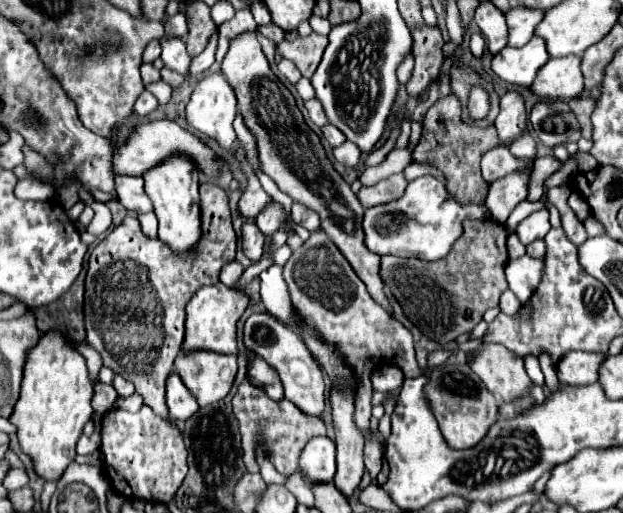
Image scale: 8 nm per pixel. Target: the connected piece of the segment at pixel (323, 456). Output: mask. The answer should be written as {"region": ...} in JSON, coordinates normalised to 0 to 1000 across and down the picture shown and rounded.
{"region":[[[504,852],[482,887],[478,918],[498,938],[533,938],[539,922],[536,860],[526,852]]]}

